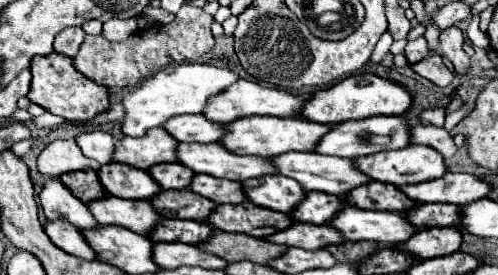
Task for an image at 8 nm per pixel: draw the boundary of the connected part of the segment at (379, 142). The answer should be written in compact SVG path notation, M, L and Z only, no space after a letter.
M378 115L378 117L368 117L360 121L344 121L338 125L332 125L330 133L322 137L318 147L314 149L316 153L322 155L336 155L336 157L350 157L358 159L364 155L380 153L380 151L390 151L390 149L404 149L410 145L410 123L402 115Z

